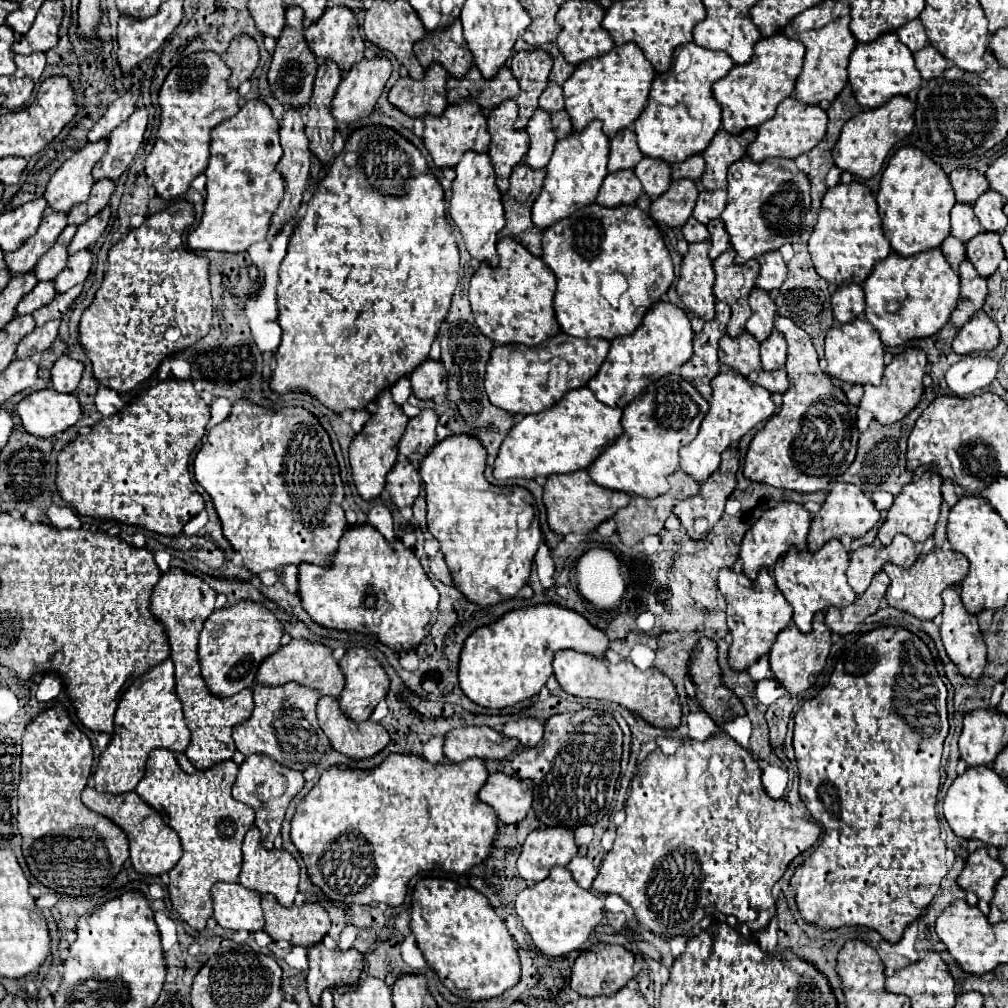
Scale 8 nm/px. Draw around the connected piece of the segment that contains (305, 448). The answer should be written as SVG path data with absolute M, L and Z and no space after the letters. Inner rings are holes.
M239 398L231 414L209 430L207 440L193 462L195 478L211 494L223 524L223 534L243 556L243 564L255 574L263 570L281 572L283 566L301 562L329 564L329 556L337 550L341 532L347 528L341 508L345 490L331 438L317 416L301 406L273 412L247 398Z

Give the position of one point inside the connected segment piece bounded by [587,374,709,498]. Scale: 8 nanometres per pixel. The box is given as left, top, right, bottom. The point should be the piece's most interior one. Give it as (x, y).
(667, 415)

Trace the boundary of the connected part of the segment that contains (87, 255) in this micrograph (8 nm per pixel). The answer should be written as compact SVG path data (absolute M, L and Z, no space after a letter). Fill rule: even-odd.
M77 252L73 256L69 256L65 270L53 280L55 282L55 290L57 292L67 292L69 288L83 284L85 278L89 276L91 270L91 252Z

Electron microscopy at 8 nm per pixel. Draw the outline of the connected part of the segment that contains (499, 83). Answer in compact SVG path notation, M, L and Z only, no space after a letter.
M471 66L467 70L467 74L461 78L455 78L455 76L447 78L449 104L469 98L469 100L475 100L481 108L491 110L491 108L499 106L503 100L515 98L517 90L519 90L519 84L517 84L513 72L509 70L509 66L503 66L497 72L497 76L489 78L489 80L483 78L475 66Z

